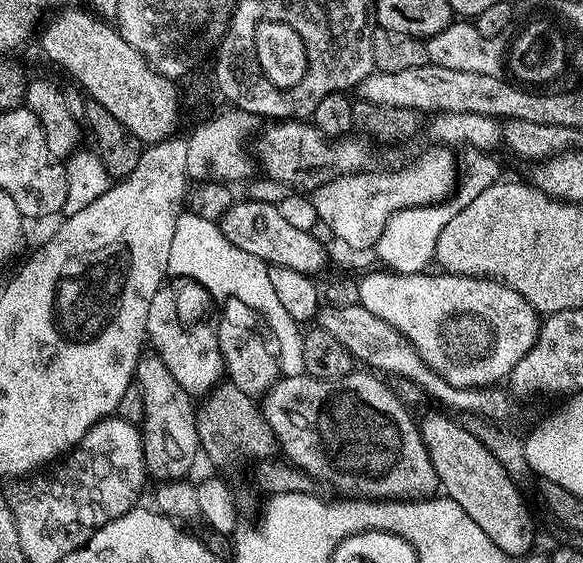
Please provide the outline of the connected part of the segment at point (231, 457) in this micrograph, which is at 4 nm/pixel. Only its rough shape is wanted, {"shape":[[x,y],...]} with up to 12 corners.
{"shape":[[219,383],[196,409],[212,464],[275,456],[259,402]]}

